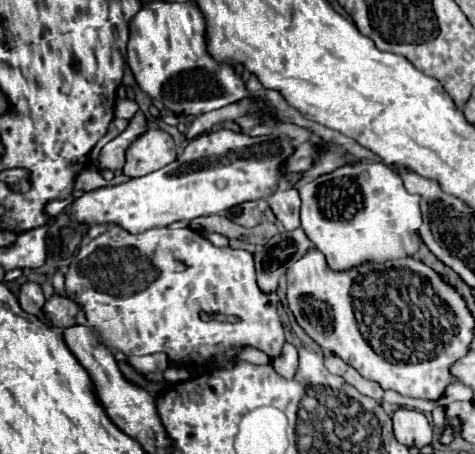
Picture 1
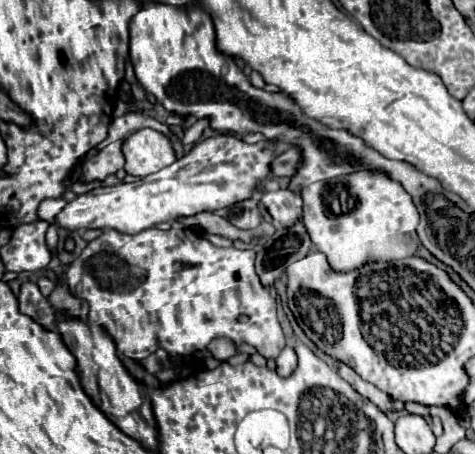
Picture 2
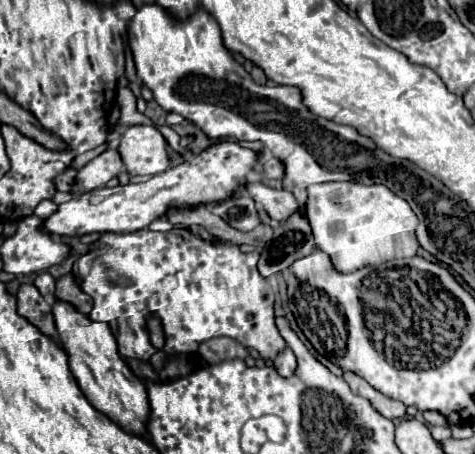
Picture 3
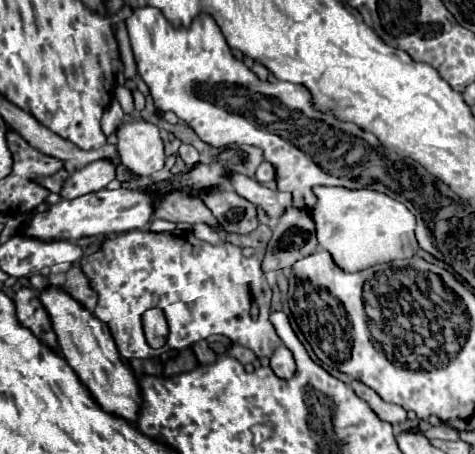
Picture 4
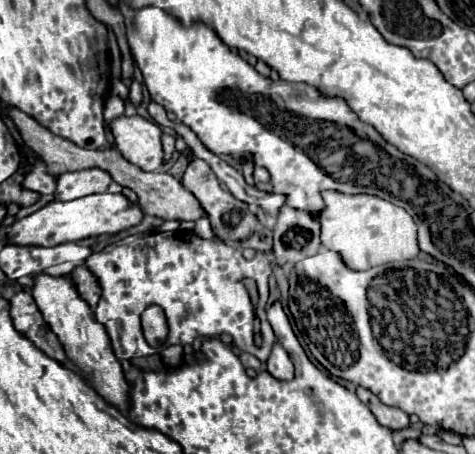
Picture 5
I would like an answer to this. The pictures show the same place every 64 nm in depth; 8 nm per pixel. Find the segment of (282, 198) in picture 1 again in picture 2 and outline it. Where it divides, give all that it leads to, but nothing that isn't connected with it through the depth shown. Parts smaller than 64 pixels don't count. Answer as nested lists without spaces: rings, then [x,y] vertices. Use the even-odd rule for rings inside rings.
[[[262,190],[262,202],[268,208],[270,216],[274,220],[280,220],[286,228],[290,228],[300,220],[302,198],[292,190],[276,190],[276,192]]]

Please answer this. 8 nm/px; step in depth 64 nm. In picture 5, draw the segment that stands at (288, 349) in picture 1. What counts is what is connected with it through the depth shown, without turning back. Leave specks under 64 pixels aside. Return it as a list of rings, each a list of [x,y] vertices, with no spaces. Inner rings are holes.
[[[280,342],[274,344],[272,354],[268,358],[268,372],[278,380],[292,380],[294,378],[294,364]]]

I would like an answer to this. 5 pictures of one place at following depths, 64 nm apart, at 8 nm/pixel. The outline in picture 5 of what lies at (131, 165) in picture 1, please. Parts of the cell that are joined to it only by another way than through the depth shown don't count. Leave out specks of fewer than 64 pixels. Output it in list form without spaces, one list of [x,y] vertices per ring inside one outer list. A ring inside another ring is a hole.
[[[120,116],[110,122],[116,148],[134,166],[144,172],[156,172],[164,162],[160,128],[142,116]]]

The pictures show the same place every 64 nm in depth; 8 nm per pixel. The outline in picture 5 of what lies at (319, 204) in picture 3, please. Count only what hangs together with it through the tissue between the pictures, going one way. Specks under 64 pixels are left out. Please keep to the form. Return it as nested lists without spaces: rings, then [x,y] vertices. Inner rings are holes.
[[[324,190],[324,208],[318,214],[322,246],[338,252],[350,270],[368,270],[394,260],[416,258],[420,248],[416,240],[416,222],[400,206],[370,194],[342,194]]]

